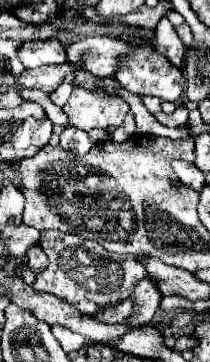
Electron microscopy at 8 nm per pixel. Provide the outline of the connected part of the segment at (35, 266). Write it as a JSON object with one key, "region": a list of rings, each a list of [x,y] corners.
{"region":[[[42,252],[42,254],[35,254],[35,256],[29,256],[29,260],[27,260],[27,268],[29,268],[33,274],[45,270],[45,266],[47,266],[47,257],[44,252]]]}

